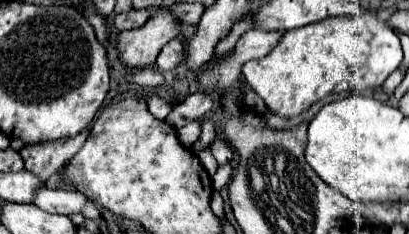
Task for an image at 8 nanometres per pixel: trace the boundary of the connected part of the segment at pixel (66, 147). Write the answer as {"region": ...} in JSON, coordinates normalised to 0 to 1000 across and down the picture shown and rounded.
{"region":[[[203,556],[183,590],[130,598],[56,632],[51,675],[61,692],[61,726],[86,744],[100,778],[115,778],[130,744],[139,744],[188,658],[188,641],[213,598],[213,573],[218,573],[218,556]]]}

